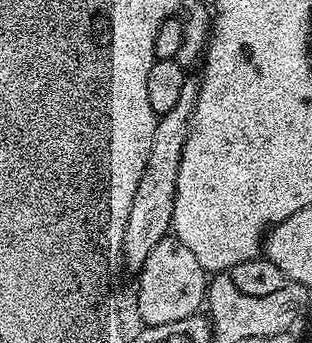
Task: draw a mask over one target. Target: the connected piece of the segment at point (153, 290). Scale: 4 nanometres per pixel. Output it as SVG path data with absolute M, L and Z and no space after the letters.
M169 234L145 258L145 266L137 273L139 289L135 292L135 308L146 326L165 326L165 322L177 322L180 318L196 315L207 299L209 274L197 262L185 242Z

